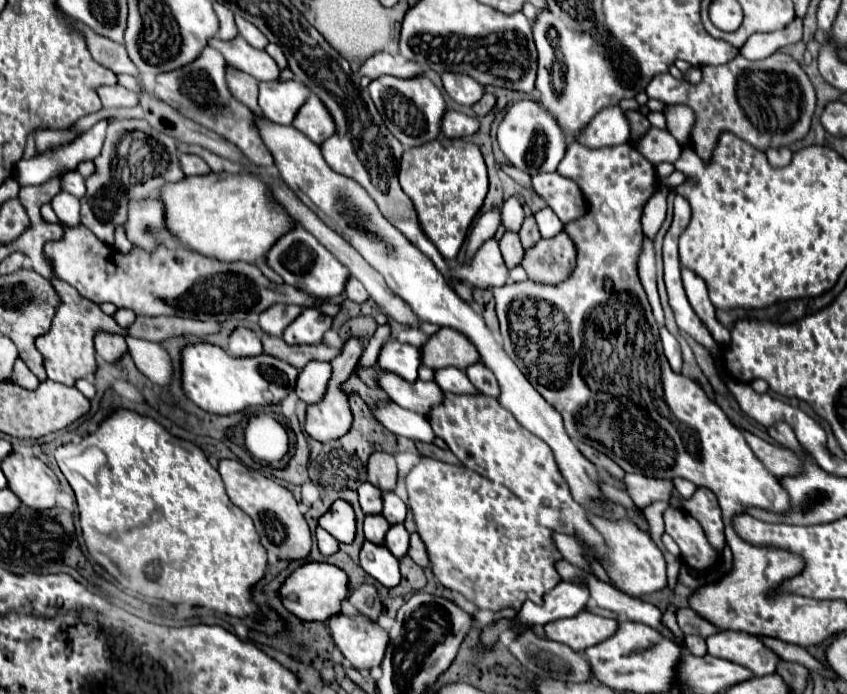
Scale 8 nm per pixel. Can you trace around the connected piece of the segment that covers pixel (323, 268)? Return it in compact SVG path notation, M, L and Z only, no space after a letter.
M295 224L287 234L283 234L273 248L267 252L269 266L283 276L283 280L289 286L295 286L307 294L319 296L319 298L337 298L345 292L345 284L351 276L351 272L323 246L311 236L301 224Z

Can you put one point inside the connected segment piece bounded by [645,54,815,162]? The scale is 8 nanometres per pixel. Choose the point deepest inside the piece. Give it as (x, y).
(769, 103)

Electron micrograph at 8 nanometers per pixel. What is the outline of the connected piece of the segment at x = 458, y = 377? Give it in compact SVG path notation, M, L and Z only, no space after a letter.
M443 368L435 372L435 382L451 394L479 394L479 390L471 384L467 374L459 368Z

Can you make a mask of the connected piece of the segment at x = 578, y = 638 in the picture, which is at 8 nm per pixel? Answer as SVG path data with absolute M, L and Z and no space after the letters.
M581 612L573 618L561 618L557 622L549 622L545 626L547 638L555 642L563 642L577 652L583 652L587 646L595 646L617 632L619 622L613 618L595 616L589 612Z

